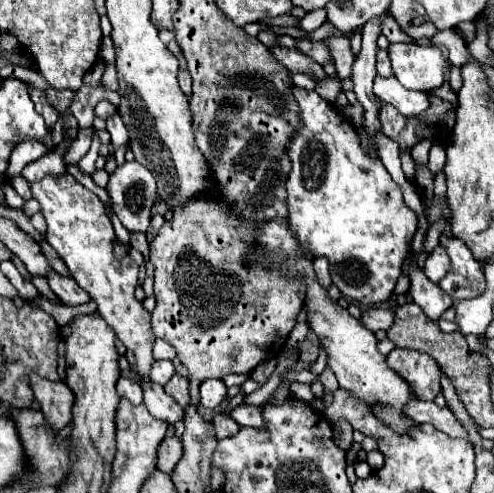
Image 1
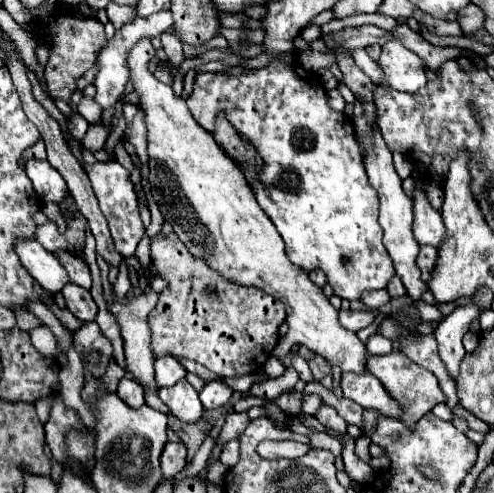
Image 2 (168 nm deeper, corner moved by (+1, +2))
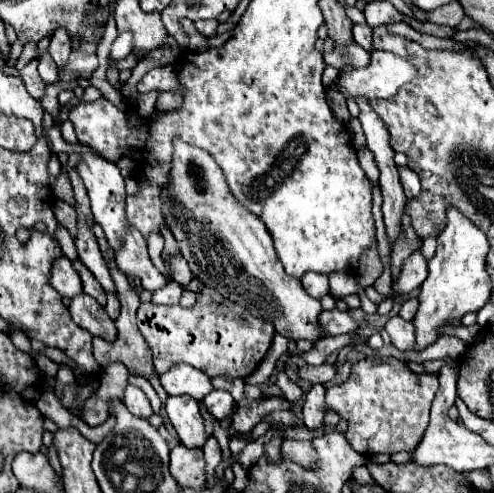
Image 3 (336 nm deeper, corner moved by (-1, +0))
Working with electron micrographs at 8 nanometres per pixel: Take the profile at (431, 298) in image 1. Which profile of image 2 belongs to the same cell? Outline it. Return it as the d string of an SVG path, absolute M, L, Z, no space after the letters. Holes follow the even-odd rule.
M358 117L354 121L354 127L356 127L356 133L362 137L364 145L366 145L366 159L364 159L364 167L366 167L366 173L370 177L370 185L378 191L378 197L380 197L380 225L384 229L384 247L386 251L390 253L392 261L394 261L394 267L396 267L396 273L400 275L408 295L418 301L420 295L428 289L428 285L420 279L420 271L416 267L416 257L418 257L418 241L414 239L412 235L412 219L414 219L414 213L412 213L412 199L404 195L402 191L402 181L398 177L398 173L394 171L394 165L392 165L392 153L390 149L386 147L384 139L382 139L382 133L378 127L370 127L370 121L368 117Z

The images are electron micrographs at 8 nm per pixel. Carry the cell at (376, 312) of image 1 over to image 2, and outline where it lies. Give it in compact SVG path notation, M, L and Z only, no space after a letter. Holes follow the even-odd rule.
M340 309L340 321L342 321L342 327L356 333L374 321L374 313L372 311L352 311L352 309L344 311L344 309Z

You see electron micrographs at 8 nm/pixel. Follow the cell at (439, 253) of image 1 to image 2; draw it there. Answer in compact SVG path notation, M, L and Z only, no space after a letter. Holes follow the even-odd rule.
M420 245L420 253L418 253L418 267L422 271L422 281L428 281L434 269L438 257L438 249L432 245Z

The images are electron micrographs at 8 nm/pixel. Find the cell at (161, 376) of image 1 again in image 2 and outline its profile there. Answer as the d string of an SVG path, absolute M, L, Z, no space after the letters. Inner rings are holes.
M160 357L160 359L156 359L154 371L156 371L156 383L158 383L158 387L172 387L180 379L184 379L186 373L188 373L180 365L180 361L176 357Z

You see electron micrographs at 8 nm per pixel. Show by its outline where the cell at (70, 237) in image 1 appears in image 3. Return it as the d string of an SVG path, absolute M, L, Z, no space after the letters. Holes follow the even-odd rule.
M170 281L166 287L162 287L162 289L152 293L152 303L156 303L156 305L164 305L164 303L174 305L174 303L180 301L182 289L184 289L182 285L178 285L176 281Z

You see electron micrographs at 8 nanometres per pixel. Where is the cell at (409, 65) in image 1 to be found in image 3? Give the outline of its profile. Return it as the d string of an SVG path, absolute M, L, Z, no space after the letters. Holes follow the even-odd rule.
M372 51L372 61L368 69L356 69L356 73L340 73L338 85L346 97L368 97L368 99L388 99L396 95L396 91L416 79L418 71L400 55L388 53L388 51Z

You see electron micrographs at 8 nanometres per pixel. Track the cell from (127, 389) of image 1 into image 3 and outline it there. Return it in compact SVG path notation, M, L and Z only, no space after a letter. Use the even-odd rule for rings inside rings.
M128 385L128 387L126 387L124 405L128 407L130 413L134 413L134 415L138 415L138 417L150 417L150 415L152 415L152 407L150 407L148 397L144 395L142 389L138 389L138 387L134 387L134 385Z

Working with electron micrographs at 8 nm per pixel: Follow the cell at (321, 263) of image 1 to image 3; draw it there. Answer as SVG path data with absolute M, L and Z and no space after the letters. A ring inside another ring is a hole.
M306 273L302 279L304 289L308 289L308 293L316 299L322 299L324 295L328 295L328 277L320 275L320 273Z

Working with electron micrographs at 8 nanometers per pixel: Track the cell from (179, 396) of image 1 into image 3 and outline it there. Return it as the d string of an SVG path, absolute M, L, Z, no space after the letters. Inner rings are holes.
M178 395L178 397L168 397L164 407L180 441L186 447L202 447L206 441L206 435L204 435L202 417L198 411L198 401L188 395Z

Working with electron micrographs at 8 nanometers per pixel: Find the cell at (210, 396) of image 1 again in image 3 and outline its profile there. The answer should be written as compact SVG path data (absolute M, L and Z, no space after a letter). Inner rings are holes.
M214 389L214 391L210 391L202 401L204 401L206 409L208 409L218 421L222 421L224 417L228 417L228 415L232 413L234 399L232 399L232 395L230 395L228 391Z

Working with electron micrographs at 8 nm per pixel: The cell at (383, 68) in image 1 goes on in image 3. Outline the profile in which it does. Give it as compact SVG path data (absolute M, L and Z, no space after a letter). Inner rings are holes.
M354 25L354 41L370 53L372 51L372 29L368 25Z

